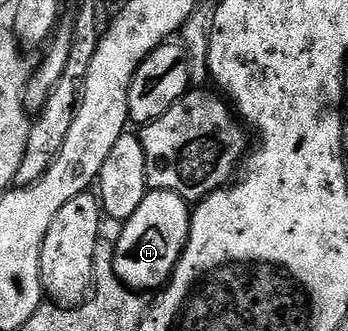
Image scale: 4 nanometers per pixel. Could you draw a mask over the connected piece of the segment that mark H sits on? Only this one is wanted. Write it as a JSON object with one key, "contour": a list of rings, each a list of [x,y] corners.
{"contour":[[[151,189],[144,196],[140,208],[121,227],[122,235],[114,242],[114,271],[118,273],[118,279],[131,290],[147,292],[146,290],[157,291],[165,287],[174,275],[174,269],[178,267],[178,262],[182,258],[182,253],[186,247],[186,242],[190,239],[190,216],[192,206],[185,198],[179,194],[173,194],[167,190]]]}

